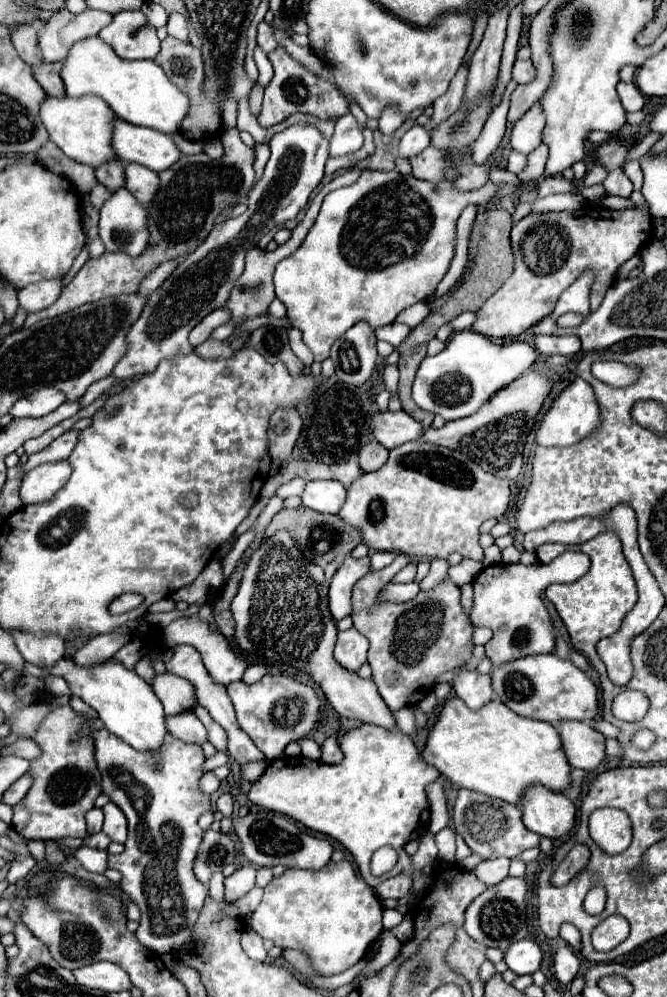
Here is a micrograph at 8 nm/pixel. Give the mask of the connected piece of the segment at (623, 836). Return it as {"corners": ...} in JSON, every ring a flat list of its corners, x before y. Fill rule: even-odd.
{"corners":[[597,809,589,819,589,831,593,841,609,855,625,851,631,843,631,821,619,809]]}

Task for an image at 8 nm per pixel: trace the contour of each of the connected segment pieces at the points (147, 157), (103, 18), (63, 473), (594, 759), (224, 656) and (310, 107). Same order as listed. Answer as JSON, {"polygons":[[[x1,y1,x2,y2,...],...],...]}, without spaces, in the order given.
{"polygons":[[[123,119,115,121,113,149,123,163,139,163,157,173,181,159,181,151,171,135,149,127,137,127]],[[65,9,53,15,45,23,45,29,41,31,39,37,45,63,65,61,73,43,95,37,103,27,109,25,109,21,111,21,111,13,97,9,87,9,79,15,73,15]],[[67,461,45,463,23,477,19,497,25,505,47,503,69,481,71,465]],[[563,721,557,725,557,731,561,733,563,749,571,767,591,771,605,759,605,737,593,725]],[[179,617,179,619,175,619,171,625,167,625,163,629,163,641,165,641,167,647,179,645,179,643,189,643,195,649,199,649,199,653,203,657,203,663,209,669,211,677,215,681,221,681,221,685,229,685,229,683,241,679,243,673,245,673,245,669,247,669,247,661,233,651,233,647,219,633,219,629,215,625,211,625,209,621,203,621,199,617]],[[277,47,269,53,269,61,273,63,273,79,265,87,265,97,263,97,263,109,259,113,259,123,263,127,273,127,281,121,285,121,293,113,309,113,319,119,333,119,333,117,343,117,349,113,349,101,347,97,337,89,337,85,305,71,305,67,291,59,283,47]]]}

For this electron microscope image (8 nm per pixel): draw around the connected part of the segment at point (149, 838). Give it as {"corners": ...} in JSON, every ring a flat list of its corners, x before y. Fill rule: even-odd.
{"corners":[[107,729,95,731,93,741,97,767,103,775,103,793,109,795,109,799,123,809,129,821,129,837,125,843,125,851,121,855,109,855,107,867,123,875,123,893,141,909,139,929,135,931,137,941,159,955,173,953,191,937,191,929,207,897,207,887,193,873,193,861,203,835,201,827,197,825,197,819,211,807,209,795,201,793,199,789,199,779,203,775,201,765,205,761,203,749,199,745,185,745,183,741,177,741,169,735,161,753,141,753,125,741,121,741,119,737,111,735]]}

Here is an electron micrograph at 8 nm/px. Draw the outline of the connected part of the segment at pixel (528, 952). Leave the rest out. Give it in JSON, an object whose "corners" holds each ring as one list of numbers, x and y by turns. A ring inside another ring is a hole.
{"corners":[[533,939,517,941,505,951,505,963,517,975,531,975,541,969,543,949]]}

